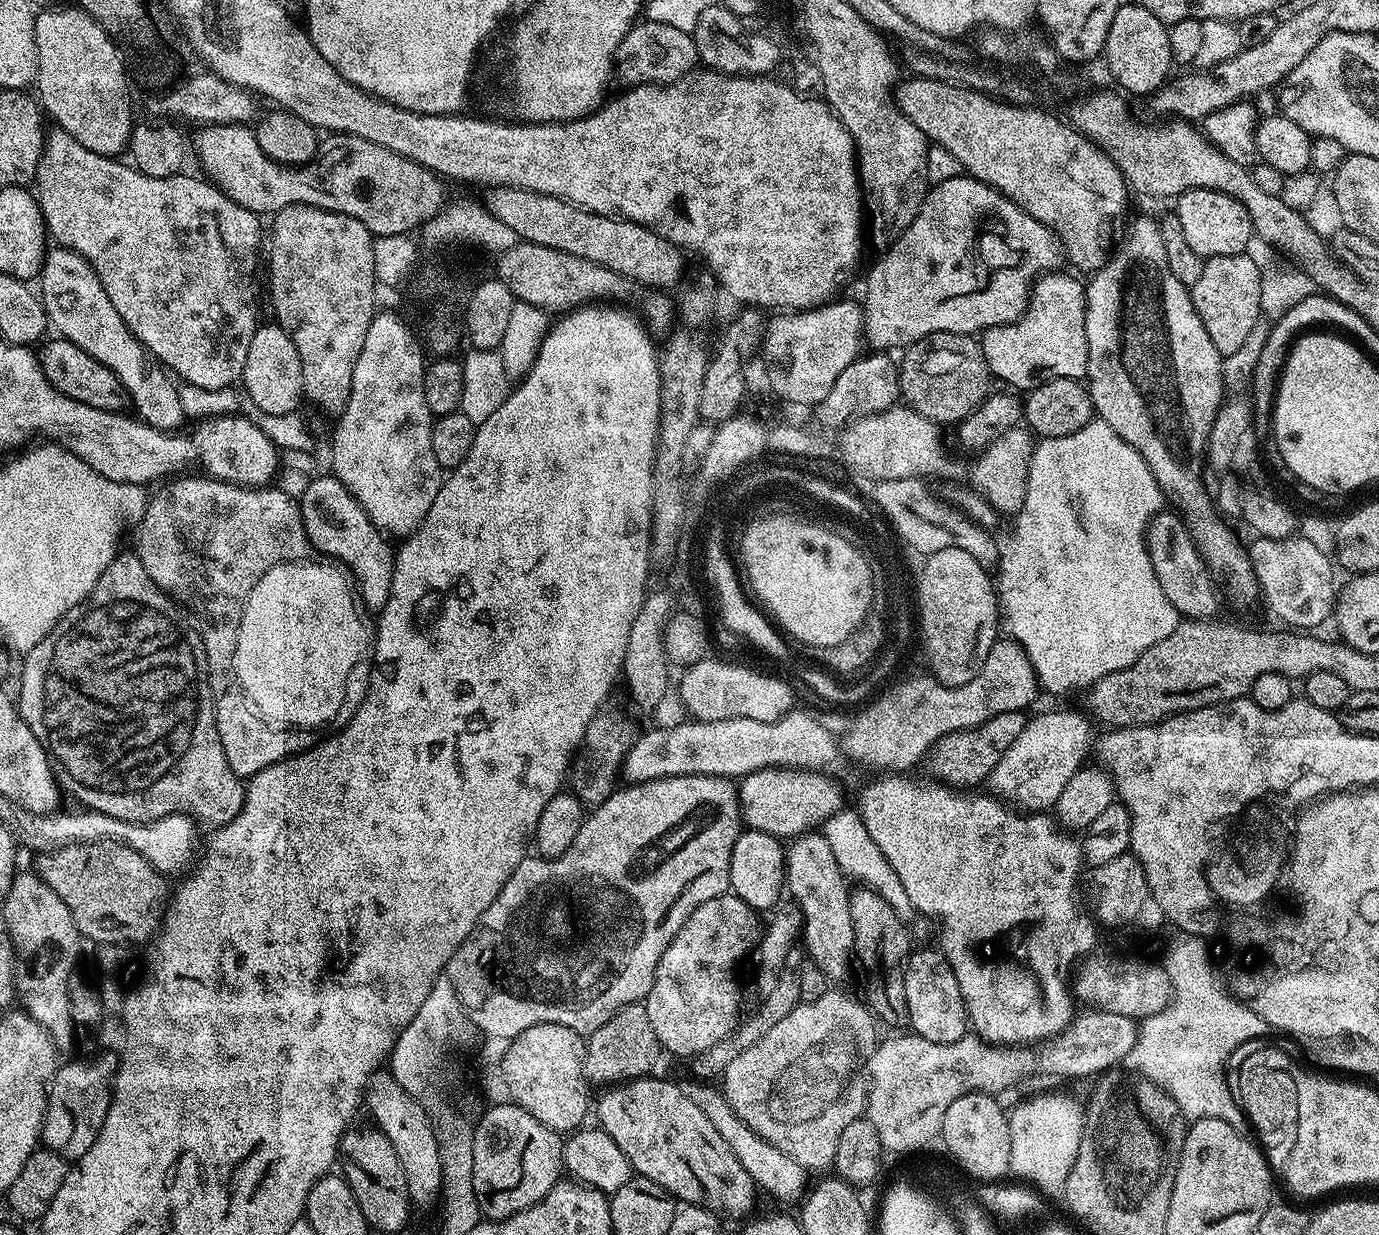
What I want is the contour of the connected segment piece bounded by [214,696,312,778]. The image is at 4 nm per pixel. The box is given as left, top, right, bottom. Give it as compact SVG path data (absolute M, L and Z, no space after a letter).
M218 696L214 703L218 738L222 742L222 750L226 750L226 762L230 762L230 770L234 770L236 776L250 778L266 770L266 766L282 762L297 752L305 752L304 744L312 747L312 736L276 736L276 732L264 732L264 728L248 716L250 704L243 696Z

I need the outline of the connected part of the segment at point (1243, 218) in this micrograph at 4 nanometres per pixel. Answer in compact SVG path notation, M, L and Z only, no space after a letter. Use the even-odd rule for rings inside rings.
M1199 188L1186 190L1175 197L1174 204L1174 214L1178 222L1182 222L1186 242L1194 249L1194 254L1207 258L1249 251L1248 243L1254 240L1252 223L1250 214L1246 214L1246 206L1242 206L1238 198L1230 198L1230 194L1222 194L1218 190Z

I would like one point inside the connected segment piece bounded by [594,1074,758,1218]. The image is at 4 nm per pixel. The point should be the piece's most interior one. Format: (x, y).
(666, 1138)

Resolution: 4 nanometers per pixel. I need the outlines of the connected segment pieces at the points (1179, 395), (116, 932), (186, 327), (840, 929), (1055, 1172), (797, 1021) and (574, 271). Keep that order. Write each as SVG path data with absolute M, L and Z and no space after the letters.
M1148 216L1138 217L1129 226L1120 249L1109 260L1107 257L1093 276L1096 277L1092 281L1087 281L1084 297L1088 343L1086 387L1095 415L1106 421L1118 438L1130 442L1130 446L1146 458L1165 497L1176 503L1175 511L1187 524L1188 533L1219 591L1236 604L1252 604L1260 596L1260 583L1254 574L1249 549L1240 545L1239 538L1228 529L1229 521L1216 511L1213 493L1204 489L1200 464L1192 457L1205 455L1212 423L1226 399L1226 360L1220 355L1218 346L1210 342L1210 334L1206 334L1206 326L1202 326L1202 318L1198 318L1198 310L1194 310L1189 285L1178 282L1166 266L1166 246L1162 246L1159 223Z
M95 840L44 850L37 856L36 875L66 902L85 941L93 940L96 946L144 946L160 931L162 909L170 899L169 881L130 846L117 840Z
M53 127L44 137L42 158L38 162L38 170L34 181L34 195L40 204L40 213L44 219L47 235L52 236L61 248L74 250L98 274L110 303L114 310L122 314L122 322L138 337L148 349L149 353L169 373L175 374L181 381L193 384L204 392L220 392L232 383L239 381L246 366L246 356L249 353L250 342L253 341L258 319L256 319L256 259L260 256L260 220L257 213L246 210L238 202L234 202L215 184L207 179L199 180L196 176L177 174L166 178L150 178L146 174L137 172L131 163L114 156L103 156L94 150L86 150L82 142L78 142L66 130Z
M809 830L795 837L785 849L785 885L787 891L796 898L795 903L801 912L802 944L807 950L807 959L814 962L823 972L827 983L833 984L841 980L842 976L852 971L852 959L855 951L854 926L850 915L851 889L849 881L841 867L838 866L834 852L829 842L816 830Z
M1044 1092L1041 1096L1022 1101L1016 1109L1008 1112L1009 1173L1039 1190L1045 1197L1059 1197L1063 1193L1070 1166L1078 1154L1085 1119L1085 1107L1064 1092Z
M827 990L812 1004L797 1004L794 1010L790 1010L790 1014L786 1014L786 1018L782 1018L782 1022L777 1022L770 1030L766 1030L766 1034L762 1034L762 1038L758 1038L758 1042L754 1042L754 1046L742 1050L742 1054L738 1054L738 1058L734 1058L734 1062L730 1062L730 1066L724 1068L722 1073L724 1096L730 1102L734 1114L738 1114L738 1118L742 1118L742 1122L746 1122L746 1126L750 1126L750 1130L754 1130L759 1136L766 1138L774 1146L778 1146L778 1150L782 1154L790 1154L790 1158L794 1158L803 1168L809 1170L815 1170L815 1168L831 1169L834 1165L834 1150L838 1150L838 1138L842 1138L842 1130L846 1130L846 1126L850 1126L850 1122L861 1119L866 1112L869 1094L866 1069L876 1055L878 1045L876 1028L878 1029L878 1021L863 999L855 1000L848 992Z
M517 241L514 247L499 253L495 277L508 286L517 301L534 305L547 312L560 308L576 308L589 302L607 300L618 302L629 296L633 281L616 271L606 270L586 258L578 258L565 251L538 246L536 243Z

